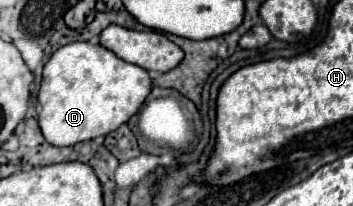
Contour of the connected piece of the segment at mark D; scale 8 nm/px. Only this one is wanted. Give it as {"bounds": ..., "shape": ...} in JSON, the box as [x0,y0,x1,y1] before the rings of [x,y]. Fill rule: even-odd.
{"bounds":[38,42,152,146],"shape":[[[90,42],[66,44],[44,66],[38,92],[38,122],[42,134],[52,146],[74,146],[106,136],[138,112],[150,90],[152,80],[144,68],[120,60],[104,46]]]}

